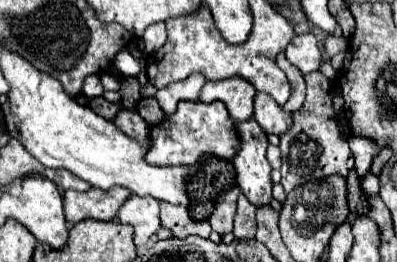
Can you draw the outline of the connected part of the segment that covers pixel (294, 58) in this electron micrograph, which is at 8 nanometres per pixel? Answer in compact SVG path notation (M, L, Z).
M313 33L297 35L285 49L285 55L291 65L295 65L301 73L317 71L321 65L321 51Z

